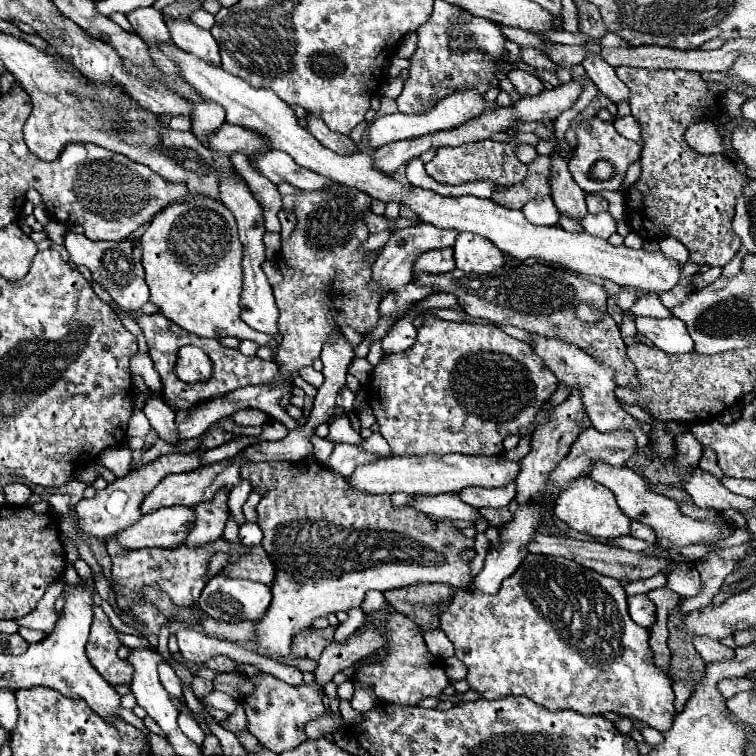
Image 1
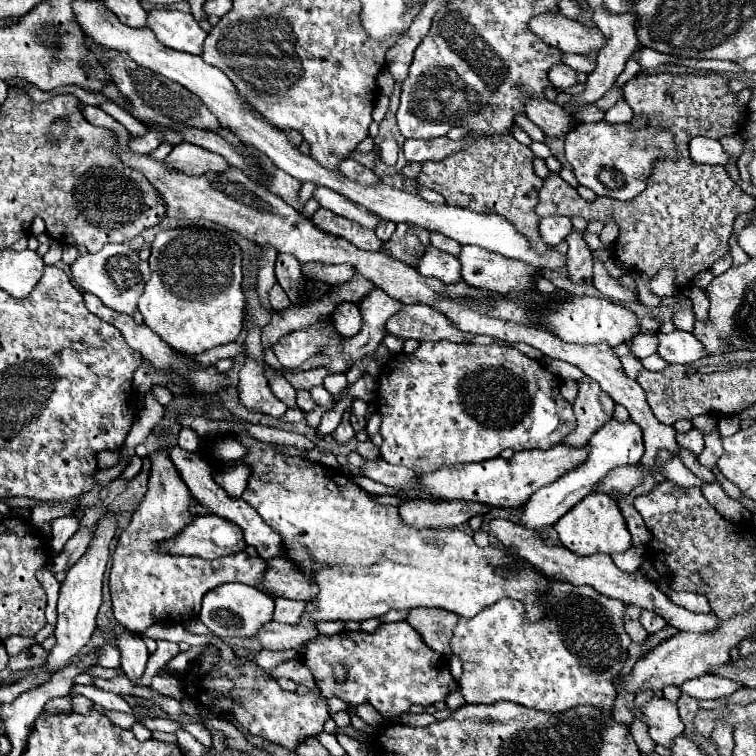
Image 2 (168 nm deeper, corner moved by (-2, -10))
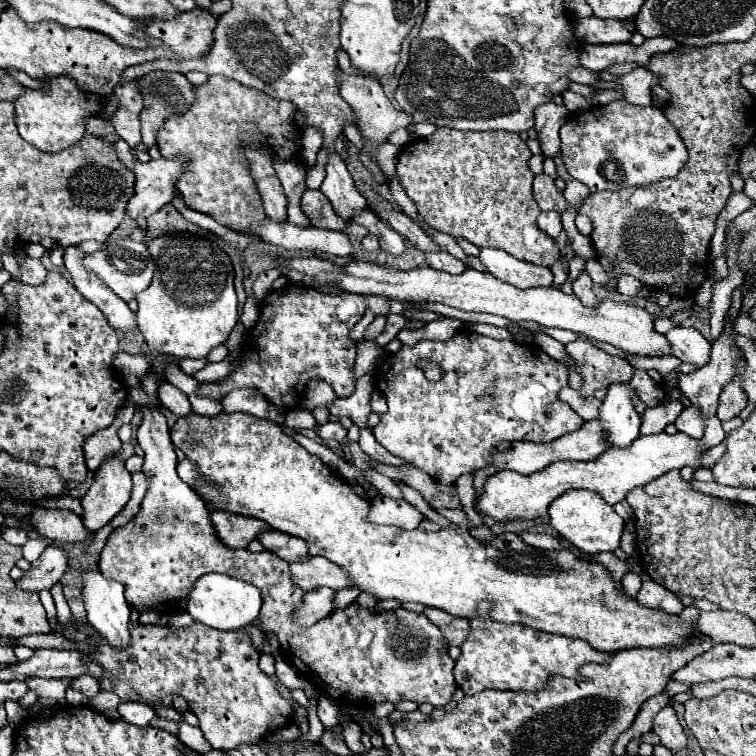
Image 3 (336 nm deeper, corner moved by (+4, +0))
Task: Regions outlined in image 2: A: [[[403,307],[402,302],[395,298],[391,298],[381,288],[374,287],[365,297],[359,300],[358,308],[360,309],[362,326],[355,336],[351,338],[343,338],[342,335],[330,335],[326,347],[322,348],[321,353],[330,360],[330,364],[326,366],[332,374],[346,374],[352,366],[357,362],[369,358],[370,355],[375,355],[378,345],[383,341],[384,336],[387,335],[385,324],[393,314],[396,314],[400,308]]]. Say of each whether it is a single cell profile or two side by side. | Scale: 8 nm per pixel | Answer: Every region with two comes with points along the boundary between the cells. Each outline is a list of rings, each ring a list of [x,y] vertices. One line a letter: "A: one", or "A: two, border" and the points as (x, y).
A: one

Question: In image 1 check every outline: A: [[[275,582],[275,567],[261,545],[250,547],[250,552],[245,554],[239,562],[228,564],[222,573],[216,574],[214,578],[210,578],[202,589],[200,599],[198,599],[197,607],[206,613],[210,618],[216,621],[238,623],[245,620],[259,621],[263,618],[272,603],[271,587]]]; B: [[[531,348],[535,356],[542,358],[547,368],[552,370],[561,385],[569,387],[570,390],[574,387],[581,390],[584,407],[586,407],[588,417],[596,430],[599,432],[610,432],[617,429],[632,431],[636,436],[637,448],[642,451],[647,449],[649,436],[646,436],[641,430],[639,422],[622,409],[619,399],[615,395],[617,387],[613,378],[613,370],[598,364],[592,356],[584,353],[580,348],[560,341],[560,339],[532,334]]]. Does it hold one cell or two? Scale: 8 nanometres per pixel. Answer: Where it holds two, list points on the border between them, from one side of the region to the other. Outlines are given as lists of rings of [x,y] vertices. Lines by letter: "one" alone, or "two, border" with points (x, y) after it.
A: two, border (222, 573), (232, 577), (252, 579), (267, 584), (270, 587)
B: one

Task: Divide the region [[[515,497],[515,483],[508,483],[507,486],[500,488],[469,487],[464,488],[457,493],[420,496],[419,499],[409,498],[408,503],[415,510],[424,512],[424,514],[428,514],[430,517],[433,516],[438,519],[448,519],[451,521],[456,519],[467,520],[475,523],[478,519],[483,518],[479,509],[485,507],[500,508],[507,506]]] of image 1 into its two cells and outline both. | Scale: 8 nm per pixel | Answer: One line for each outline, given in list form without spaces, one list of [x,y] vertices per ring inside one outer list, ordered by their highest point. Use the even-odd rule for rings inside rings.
[[[515,483],[500,488],[469,487],[457,492],[461,502],[472,508],[500,508],[516,497]]]
[[[457,493],[420,496],[419,499],[409,498],[408,503],[415,510],[438,519],[451,521],[459,519],[475,523],[478,519],[483,518],[479,509],[461,502]]]

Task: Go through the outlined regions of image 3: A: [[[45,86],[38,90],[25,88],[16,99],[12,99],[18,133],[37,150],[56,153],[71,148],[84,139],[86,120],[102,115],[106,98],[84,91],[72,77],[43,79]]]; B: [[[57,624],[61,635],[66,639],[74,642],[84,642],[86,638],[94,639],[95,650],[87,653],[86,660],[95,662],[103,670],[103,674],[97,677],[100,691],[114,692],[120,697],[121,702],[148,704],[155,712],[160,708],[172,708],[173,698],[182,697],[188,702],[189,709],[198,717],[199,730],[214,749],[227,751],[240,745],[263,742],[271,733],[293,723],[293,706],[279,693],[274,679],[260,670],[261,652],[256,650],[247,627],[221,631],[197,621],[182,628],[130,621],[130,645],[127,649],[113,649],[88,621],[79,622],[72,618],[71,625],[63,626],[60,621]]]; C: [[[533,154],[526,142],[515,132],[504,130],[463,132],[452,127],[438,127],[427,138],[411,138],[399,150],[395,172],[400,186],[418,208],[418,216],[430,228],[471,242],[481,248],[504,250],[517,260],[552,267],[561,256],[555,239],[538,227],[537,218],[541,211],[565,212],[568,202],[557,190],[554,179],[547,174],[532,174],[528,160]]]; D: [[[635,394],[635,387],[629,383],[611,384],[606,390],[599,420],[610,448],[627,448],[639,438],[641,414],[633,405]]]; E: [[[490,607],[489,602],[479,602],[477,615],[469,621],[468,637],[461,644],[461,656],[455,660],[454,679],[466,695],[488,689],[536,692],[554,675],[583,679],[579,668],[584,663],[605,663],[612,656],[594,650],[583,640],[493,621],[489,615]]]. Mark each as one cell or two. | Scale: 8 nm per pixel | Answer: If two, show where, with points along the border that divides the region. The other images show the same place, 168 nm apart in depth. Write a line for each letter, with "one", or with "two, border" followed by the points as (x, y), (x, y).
A: one
B: one
C: two, border (535, 175), (531, 183), (531, 191), (537, 206), (541, 210)
D: one
E: one

